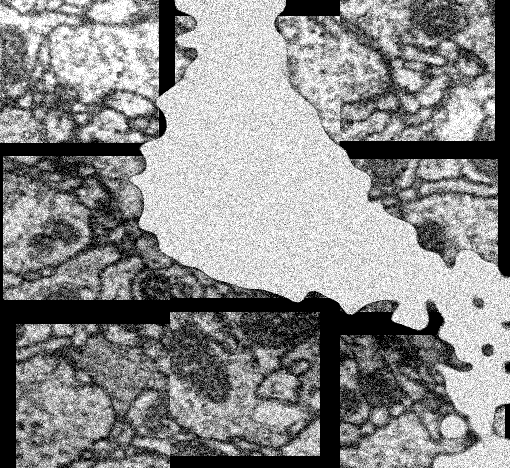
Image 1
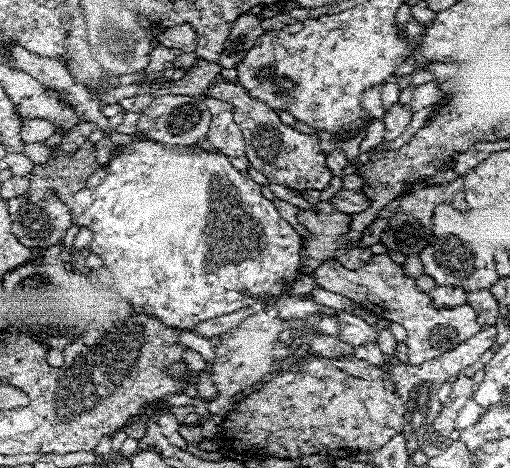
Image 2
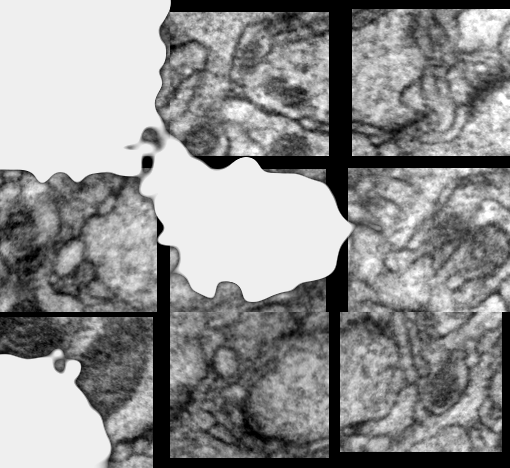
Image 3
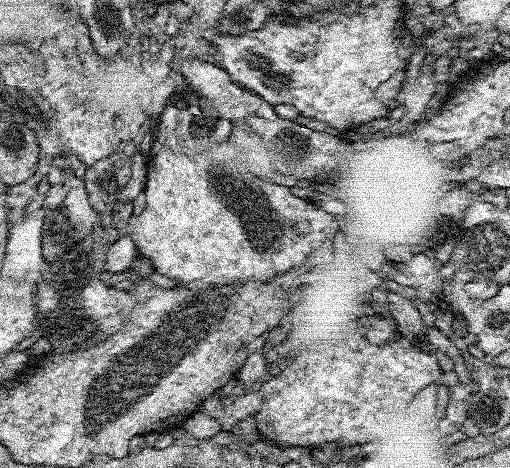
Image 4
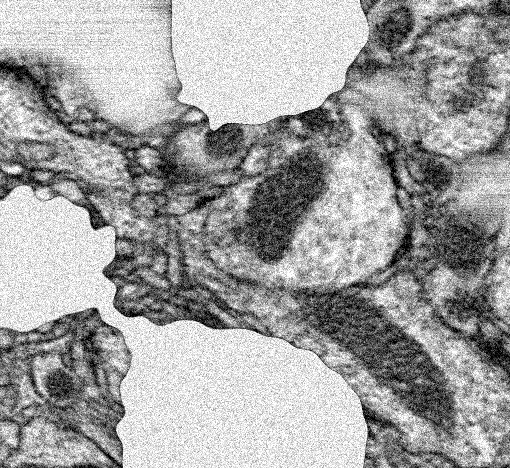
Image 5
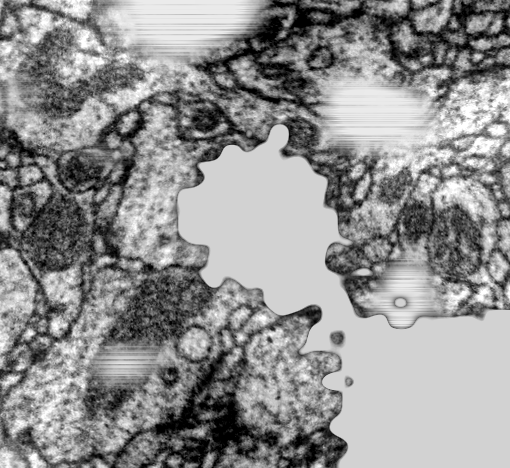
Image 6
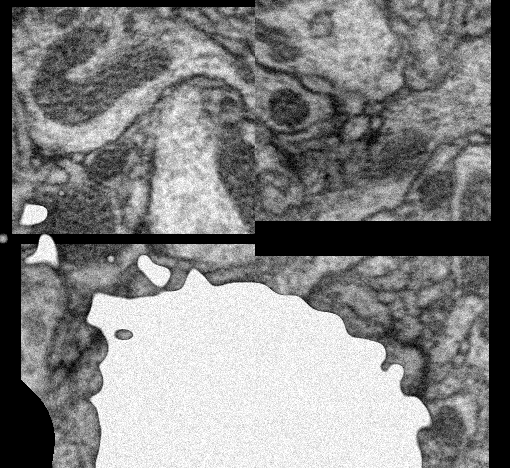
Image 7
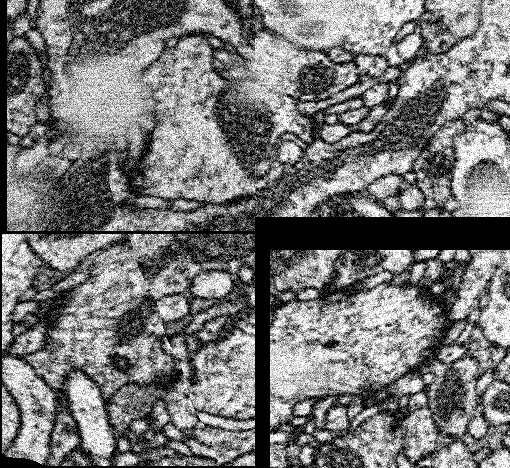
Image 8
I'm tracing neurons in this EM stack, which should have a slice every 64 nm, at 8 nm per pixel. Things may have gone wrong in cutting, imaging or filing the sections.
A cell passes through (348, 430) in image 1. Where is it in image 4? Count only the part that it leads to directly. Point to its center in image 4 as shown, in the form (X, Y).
(478, 290)

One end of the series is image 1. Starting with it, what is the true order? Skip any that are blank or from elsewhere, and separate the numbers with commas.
1, 2, 3, 4, 5, 6, 7, 8

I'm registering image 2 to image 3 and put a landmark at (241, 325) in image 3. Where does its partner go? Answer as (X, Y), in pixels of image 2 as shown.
(230, 354)

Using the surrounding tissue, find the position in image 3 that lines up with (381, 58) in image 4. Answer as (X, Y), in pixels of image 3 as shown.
(396, 64)

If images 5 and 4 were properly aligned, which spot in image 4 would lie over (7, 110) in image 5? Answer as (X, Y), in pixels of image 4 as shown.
(484, 105)

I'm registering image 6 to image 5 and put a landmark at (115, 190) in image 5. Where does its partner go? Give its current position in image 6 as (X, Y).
(389, 181)

